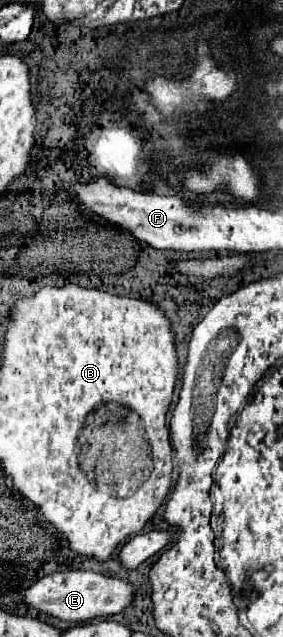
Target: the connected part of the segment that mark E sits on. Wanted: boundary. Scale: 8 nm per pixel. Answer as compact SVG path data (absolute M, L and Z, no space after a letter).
M65 571L65 573L53 573L37 583L33 583L29 589L25 589L23 599L25 603L33 605L35 609L59 617L63 621L87 621L93 617L105 617L121 613L125 607L133 603L135 587L129 581L117 579L117 577L105 577L101 573L93 571Z

